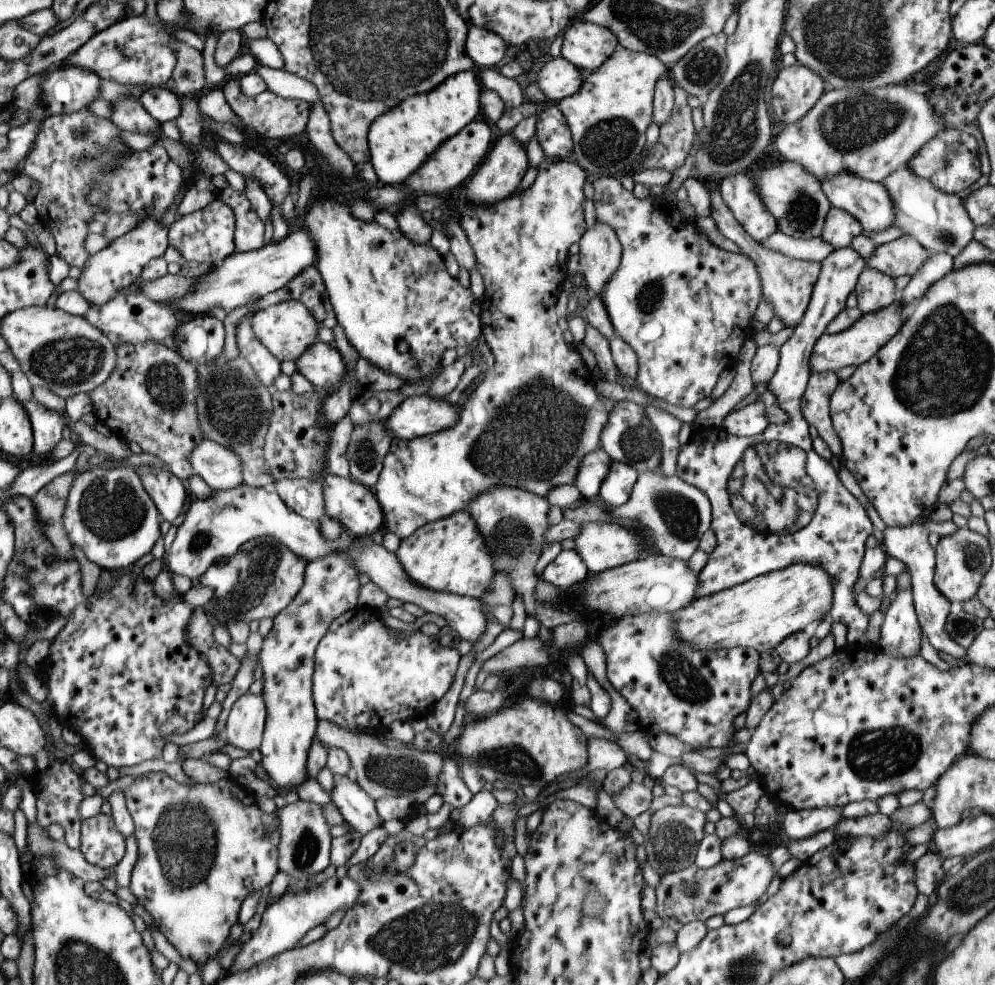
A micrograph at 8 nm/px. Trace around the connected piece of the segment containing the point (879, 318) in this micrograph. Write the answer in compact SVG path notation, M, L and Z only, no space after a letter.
M899 300L892 302L888 308L876 312L862 314L852 326L840 333L824 333L812 347L810 372L836 372L846 366L860 366L870 360L880 348L888 344L895 334L898 334L904 324L904 306Z

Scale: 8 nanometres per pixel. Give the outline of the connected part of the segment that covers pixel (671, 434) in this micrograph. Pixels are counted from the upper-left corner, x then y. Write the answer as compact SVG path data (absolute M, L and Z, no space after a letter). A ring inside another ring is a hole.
M651 404L645 406L645 413L648 416L648 422L652 423L652 428L656 430L661 440L660 466L656 472L674 476L681 446L678 441L678 432L683 422L662 408Z

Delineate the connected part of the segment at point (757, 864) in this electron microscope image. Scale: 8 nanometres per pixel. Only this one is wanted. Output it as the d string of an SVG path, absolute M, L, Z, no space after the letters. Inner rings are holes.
M749 852L740 860L724 860L716 866L704 869L692 863L684 870L676 870L660 876L659 885L654 888L657 896L655 911L662 918L663 925L678 932L692 921L705 922L715 914L726 914L739 906L750 906L766 894L776 871L772 861L757 852Z

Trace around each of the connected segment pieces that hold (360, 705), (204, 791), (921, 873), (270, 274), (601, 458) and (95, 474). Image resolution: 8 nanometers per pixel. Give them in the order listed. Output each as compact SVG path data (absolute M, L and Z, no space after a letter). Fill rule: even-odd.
M357 605L331 622L315 650L312 692L318 720L336 724L352 734L380 735L396 720L424 717L452 686L461 656L456 648L440 646L434 636L388 628L379 612Z
M164 771L149 772L138 775L136 780L123 790L126 801L126 808L132 816L135 826L135 837L138 850L138 862L134 864L132 870L132 879L130 890L136 897L137 903L144 906L144 910L152 916L158 929L168 939L168 942L174 946L176 952L184 959L190 959L196 962L198 966L203 967L211 957L214 957L228 943L230 928L238 922L239 912L242 903L248 894L254 890L262 890L268 886L274 876L278 873L278 844L280 844L280 822L276 812L265 813L258 808L257 800L250 791L241 786L233 778L223 778L213 783L182 784L176 782Z
M928 851L914 864L914 884L919 894L927 897L938 892L938 886L944 880L946 871L943 869L944 856L938 852Z
M300 230L287 234L285 239L271 242L258 250L238 253L235 251L226 260L212 266L210 270L196 279L196 284L188 294L178 300L164 300L160 304L170 306L176 312L188 314L190 317L208 315L211 308L220 307L227 313L238 306L254 303L259 298L278 291L286 286L296 275L302 274L308 266L316 265L316 244L308 230Z
M602 447L590 454L586 454L578 466L575 485L588 501L595 500L599 496L600 488L606 474L610 472L612 459L602 450Z
M103 465L88 469L74 478L64 509L64 528L74 548L84 551L84 556L104 571L124 569L134 565L151 552L160 538L162 518L156 504L148 496L139 474L132 466Z

